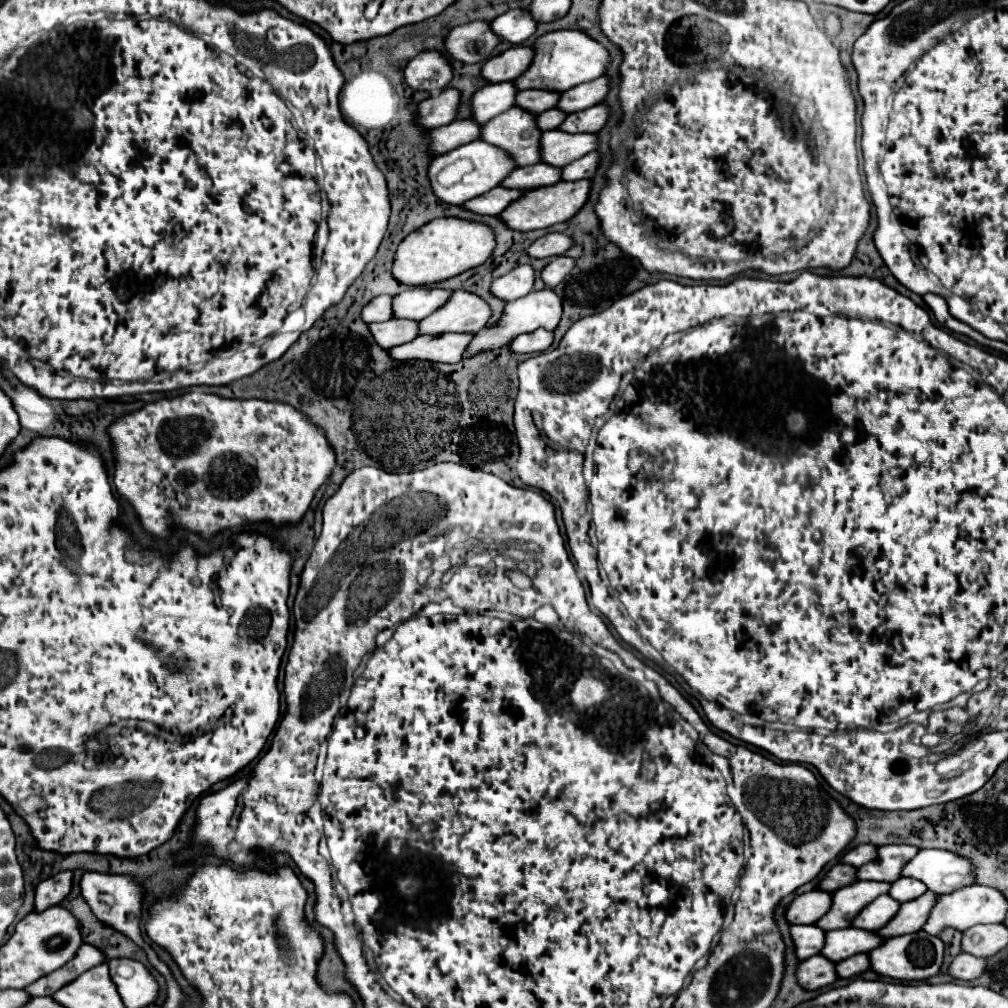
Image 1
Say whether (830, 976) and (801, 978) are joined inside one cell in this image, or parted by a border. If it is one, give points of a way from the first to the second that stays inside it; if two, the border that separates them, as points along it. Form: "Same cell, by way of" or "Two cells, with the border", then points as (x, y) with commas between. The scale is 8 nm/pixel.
Same cell, by way of (815, 981)

